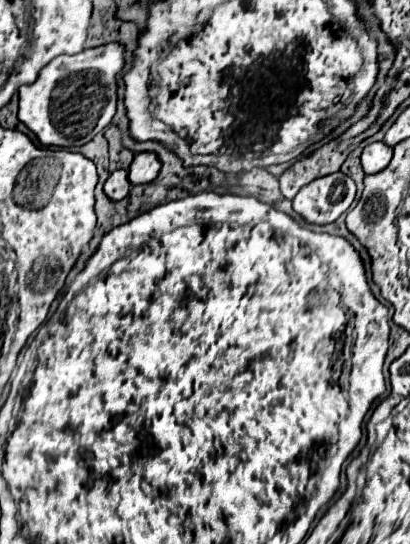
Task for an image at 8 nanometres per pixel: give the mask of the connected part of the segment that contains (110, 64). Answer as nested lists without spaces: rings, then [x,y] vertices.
[[[109,42],[97,48],[87,48],[73,56],[57,56],[41,70],[37,82],[19,88],[19,120],[33,130],[45,146],[83,146],[95,134],[103,132],[117,110],[117,90],[125,72],[125,44]]]

